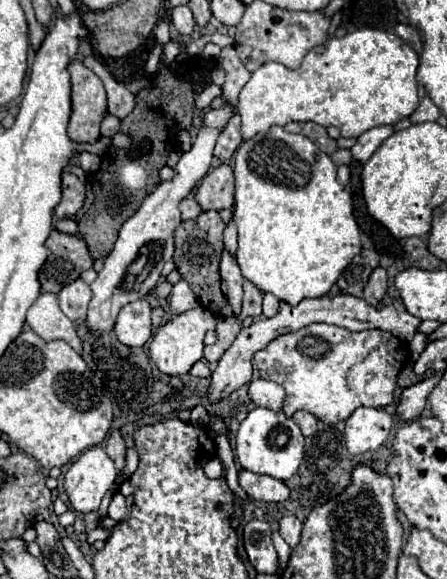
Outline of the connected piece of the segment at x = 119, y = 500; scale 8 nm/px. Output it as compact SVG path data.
M118 491L114 493L112 501L110 501L110 509L108 509L108 517L112 517L116 523L122 521L126 515L126 503L124 503L124 495Z

